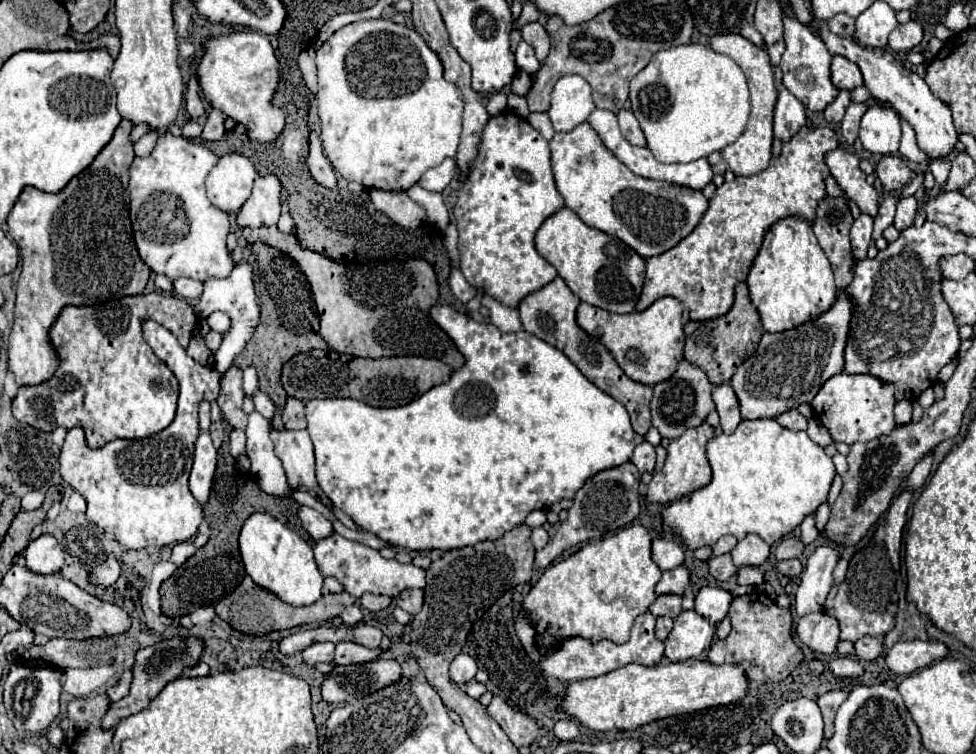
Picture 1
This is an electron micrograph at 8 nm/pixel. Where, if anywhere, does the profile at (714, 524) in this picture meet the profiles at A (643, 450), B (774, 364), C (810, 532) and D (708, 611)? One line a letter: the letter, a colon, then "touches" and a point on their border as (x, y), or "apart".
A: apart
B: touches (759, 418)
C: touches (803, 520)
D: apart

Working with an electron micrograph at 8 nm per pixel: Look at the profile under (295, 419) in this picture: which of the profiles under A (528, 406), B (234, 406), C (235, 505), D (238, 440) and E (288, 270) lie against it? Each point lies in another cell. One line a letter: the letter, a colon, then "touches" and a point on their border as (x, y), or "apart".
A: touches (305, 416)
B: apart
C: apart
D: apart
E: touches (282, 408)

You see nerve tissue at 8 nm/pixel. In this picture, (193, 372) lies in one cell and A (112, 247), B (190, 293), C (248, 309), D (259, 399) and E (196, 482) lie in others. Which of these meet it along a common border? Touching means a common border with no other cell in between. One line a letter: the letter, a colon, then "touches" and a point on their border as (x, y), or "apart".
A: apart
B: apart
C: touches (216, 370)
D: apart
E: touches (189, 473)

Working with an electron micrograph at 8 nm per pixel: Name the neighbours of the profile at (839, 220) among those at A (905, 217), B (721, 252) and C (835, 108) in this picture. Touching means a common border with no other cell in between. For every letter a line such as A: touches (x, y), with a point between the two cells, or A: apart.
A: apart
B: touches (816, 208)
C: apart

